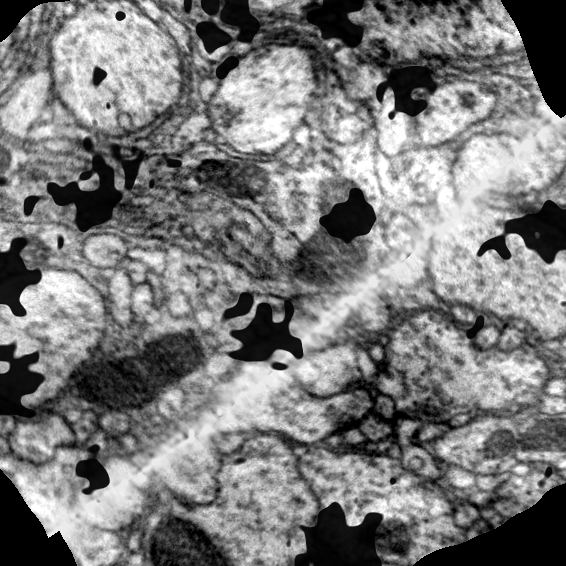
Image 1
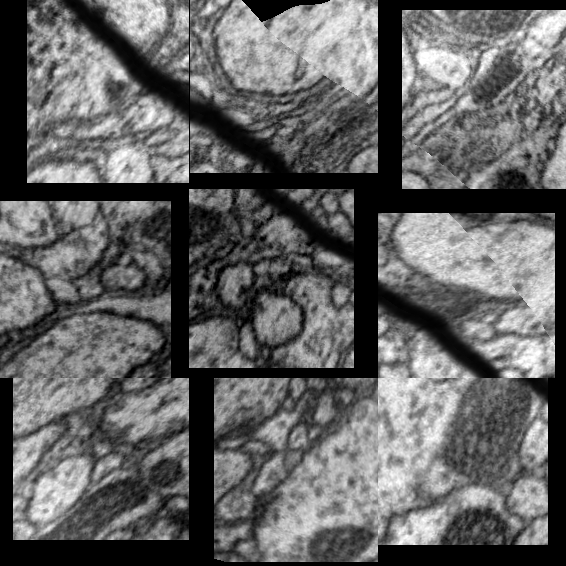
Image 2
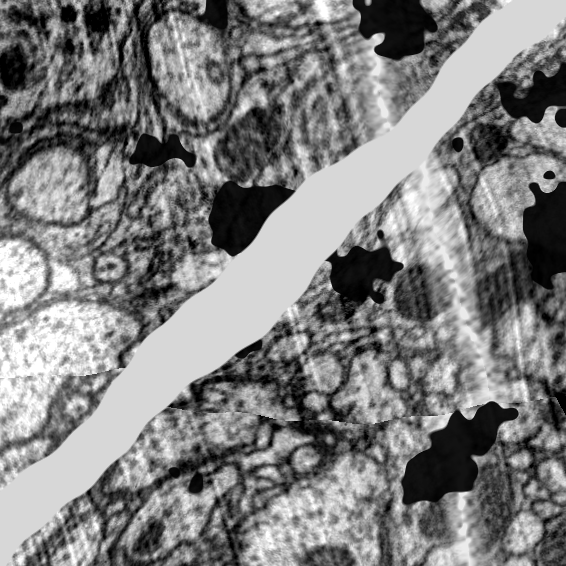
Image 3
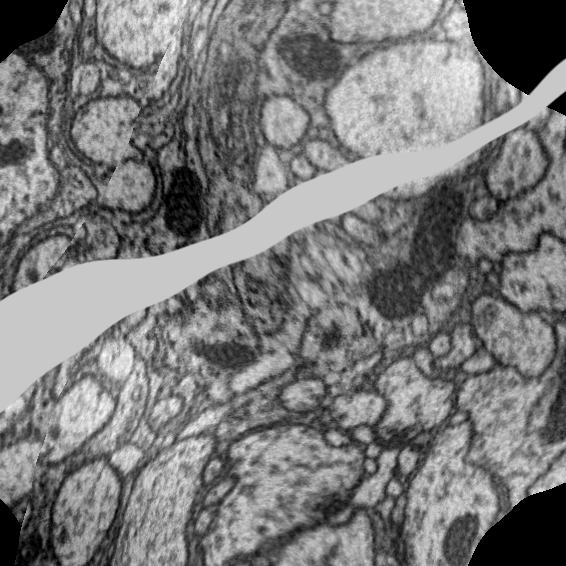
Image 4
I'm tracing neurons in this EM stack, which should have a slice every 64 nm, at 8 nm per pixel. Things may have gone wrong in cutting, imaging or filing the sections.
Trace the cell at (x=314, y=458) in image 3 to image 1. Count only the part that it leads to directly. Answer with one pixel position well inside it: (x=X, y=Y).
(x=353, y=436)

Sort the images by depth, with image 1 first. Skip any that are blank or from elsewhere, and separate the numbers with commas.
1, 2, 4, 3

